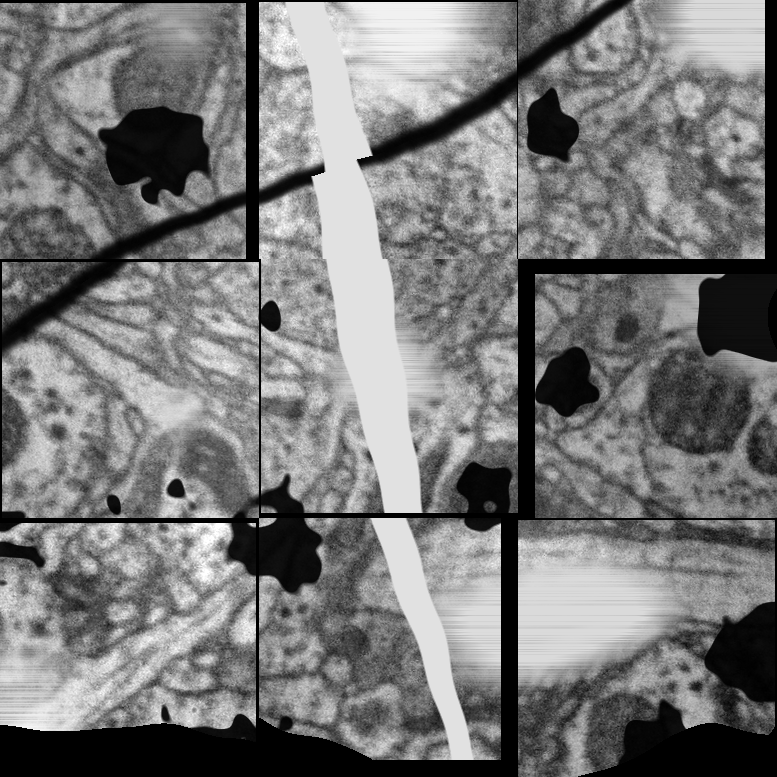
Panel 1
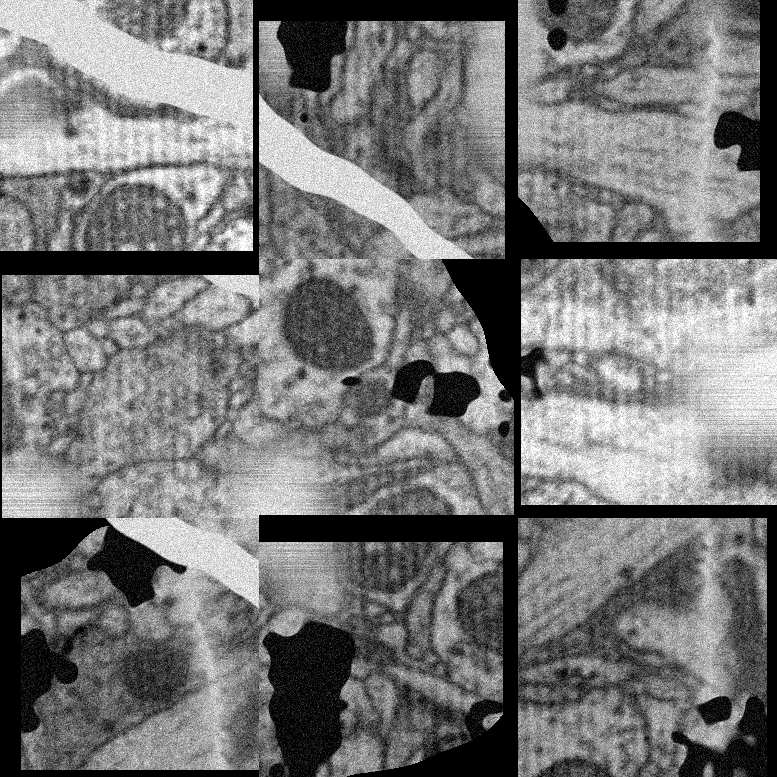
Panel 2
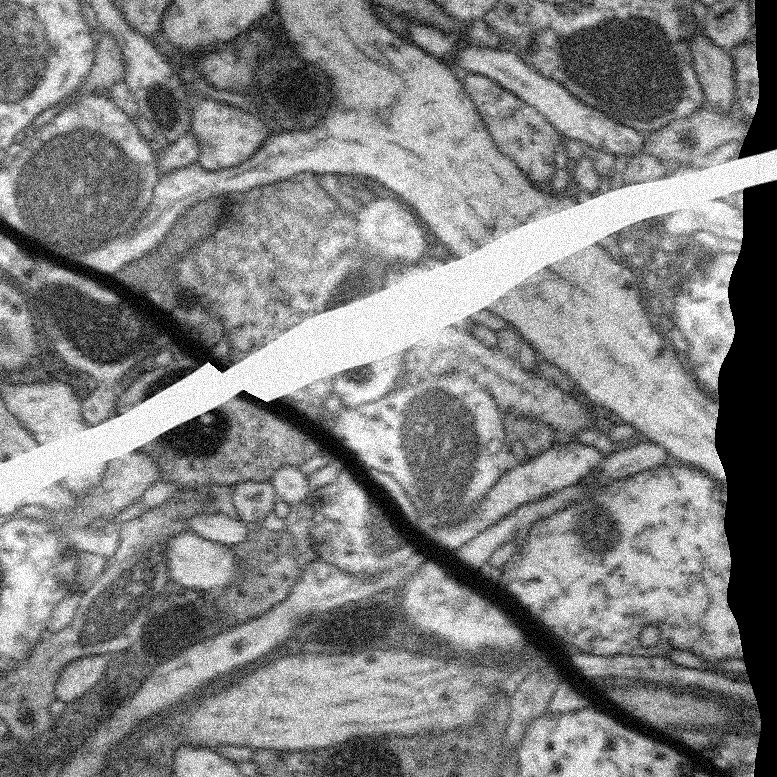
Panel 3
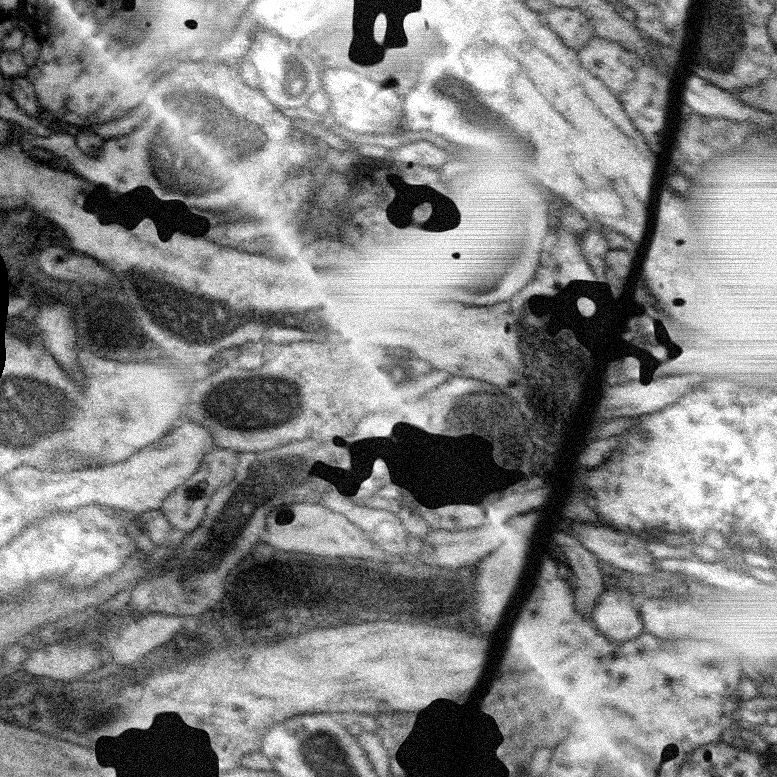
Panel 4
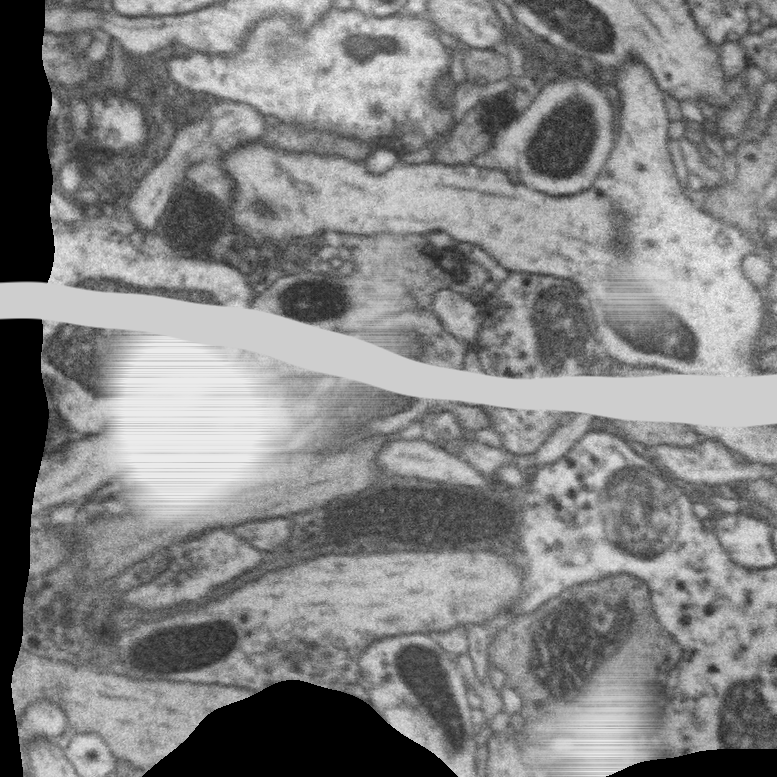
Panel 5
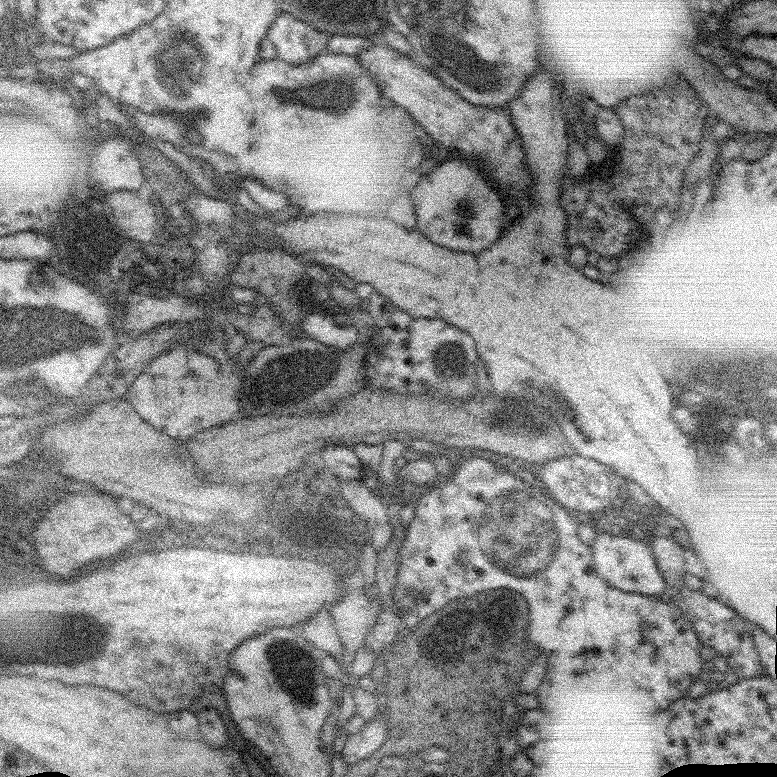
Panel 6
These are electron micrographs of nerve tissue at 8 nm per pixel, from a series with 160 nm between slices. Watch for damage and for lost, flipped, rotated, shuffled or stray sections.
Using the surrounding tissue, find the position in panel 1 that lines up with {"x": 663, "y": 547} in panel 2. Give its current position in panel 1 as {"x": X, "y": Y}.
{"x": 447, "y": 525}

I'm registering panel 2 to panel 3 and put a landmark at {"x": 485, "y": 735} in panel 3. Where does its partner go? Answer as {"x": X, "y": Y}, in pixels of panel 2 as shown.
{"x": 556, "y": 524}

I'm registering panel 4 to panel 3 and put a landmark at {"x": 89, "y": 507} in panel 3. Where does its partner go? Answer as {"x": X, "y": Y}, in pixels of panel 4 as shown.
{"x": 170, "y": 469}

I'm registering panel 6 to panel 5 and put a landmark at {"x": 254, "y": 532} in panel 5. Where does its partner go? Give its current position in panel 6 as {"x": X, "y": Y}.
{"x": 135, "y": 518}

